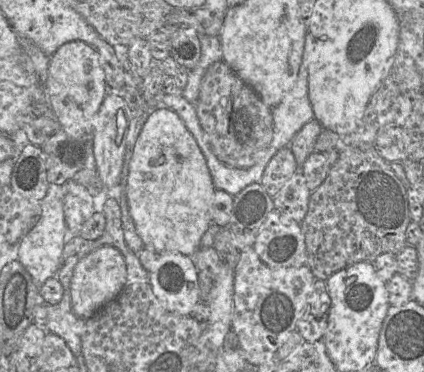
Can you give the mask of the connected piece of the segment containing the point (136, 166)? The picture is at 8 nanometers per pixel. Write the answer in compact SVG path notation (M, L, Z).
M167 107L152 109L135 143L126 186L129 211L144 245L158 255L179 253L192 257L211 223L210 209L214 192L206 160L184 122Z

